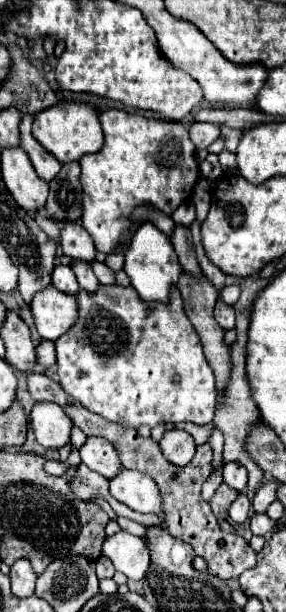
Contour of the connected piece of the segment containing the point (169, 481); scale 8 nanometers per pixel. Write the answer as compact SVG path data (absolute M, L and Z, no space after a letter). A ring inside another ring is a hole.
M27 373L27 389L29 389L29 393L35 401L53 401L53 403L61 405L63 411L71 417L71 421L85 435L105 437L107 441L111 441L111 445L119 453L119 459L121 459L123 467L141 471L157 483L159 493L161 493L161 505L163 505L165 521L167 521L165 523L167 531L173 537L189 543L195 549L195 553L201 555L207 561L207 571L211 575L229 581L229 579L237 579L245 569L255 567L255 563L257 563L255 557L257 555L249 547L249 543L241 535L231 535L231 533L221 531L219 521L215 519L211 507L209 505L199 505L199 493L201 493L201 487L207 481L209 469L211 469L211 447L209 447L209 443L197 447L197 453L195 453L195 457L191 459L189 465L173 469L173 465L159 451L157 441L143 439L143 437L137 435L137 431L123 431L123 427L115 427L115 423L107 423L107 419L87 413L87 409L79 407L79 403L75 403L75 399L67 399L67 395L63 395L63 391L59 391L59 383L55 379L51 379L49 375Z

